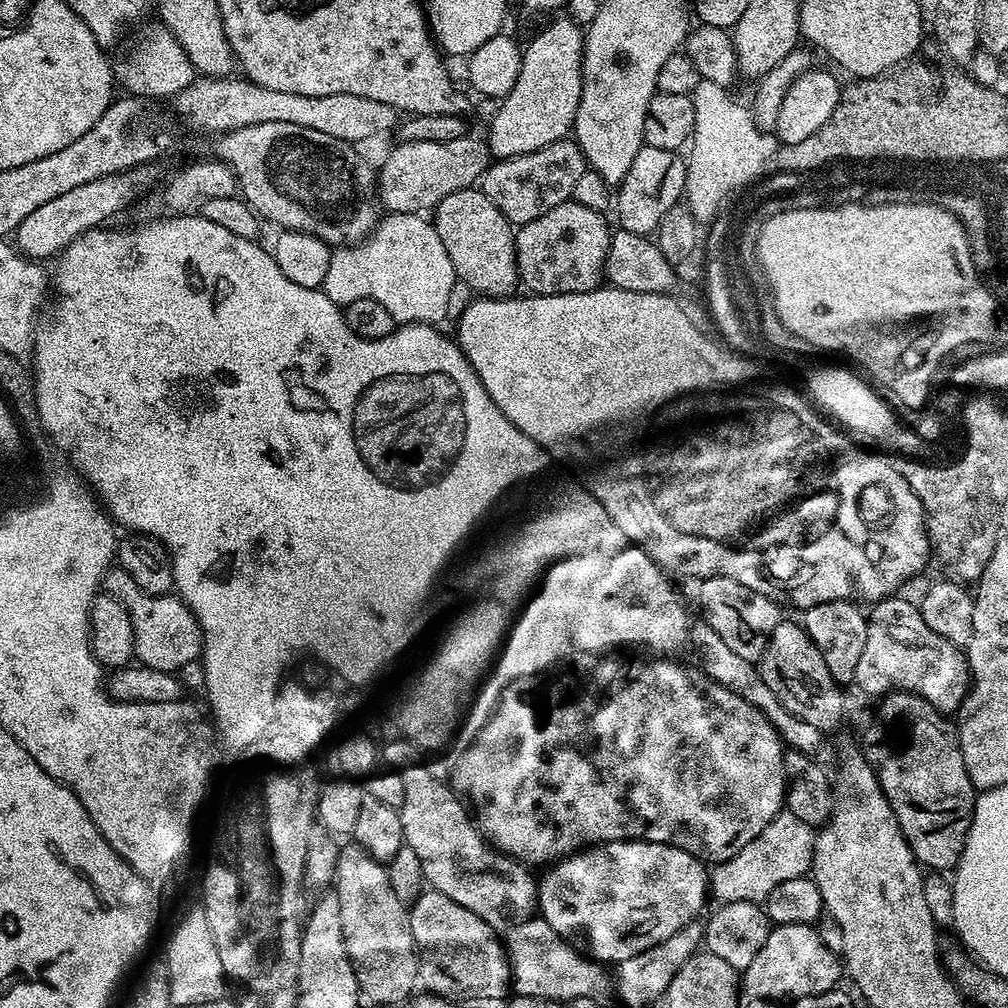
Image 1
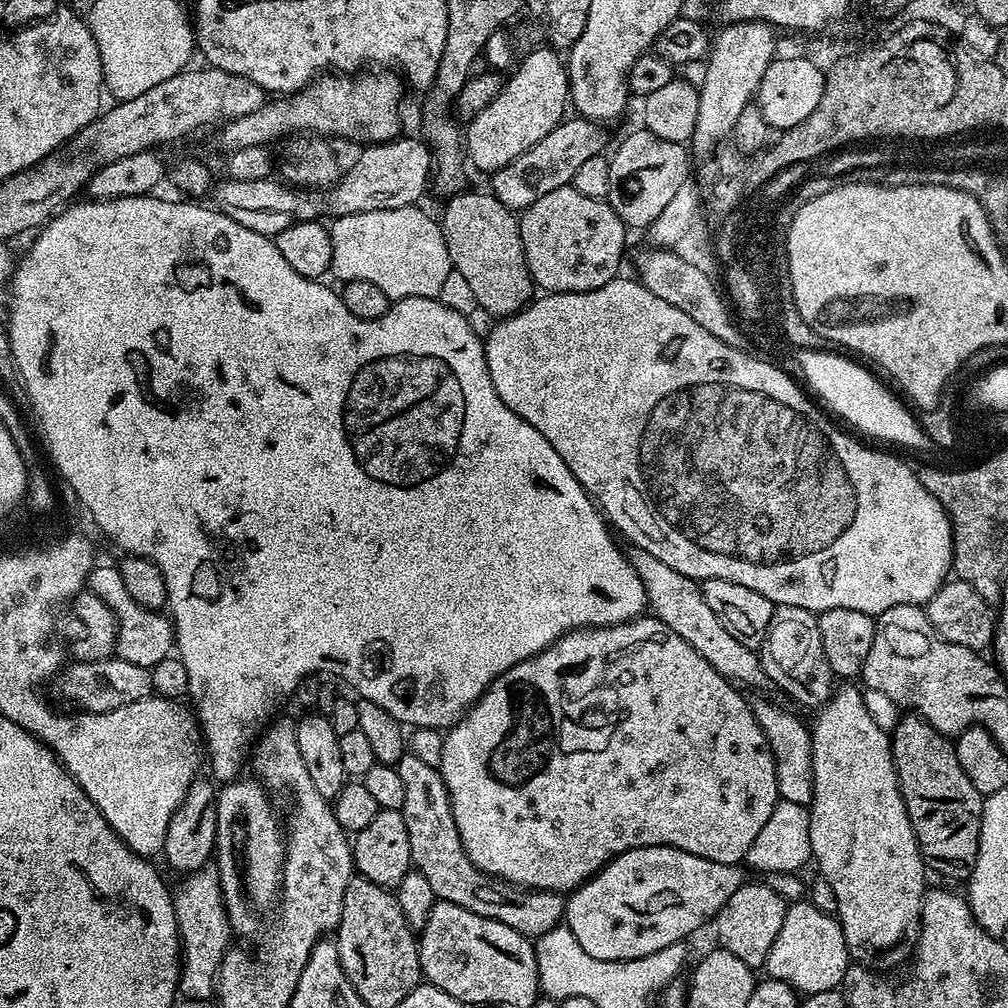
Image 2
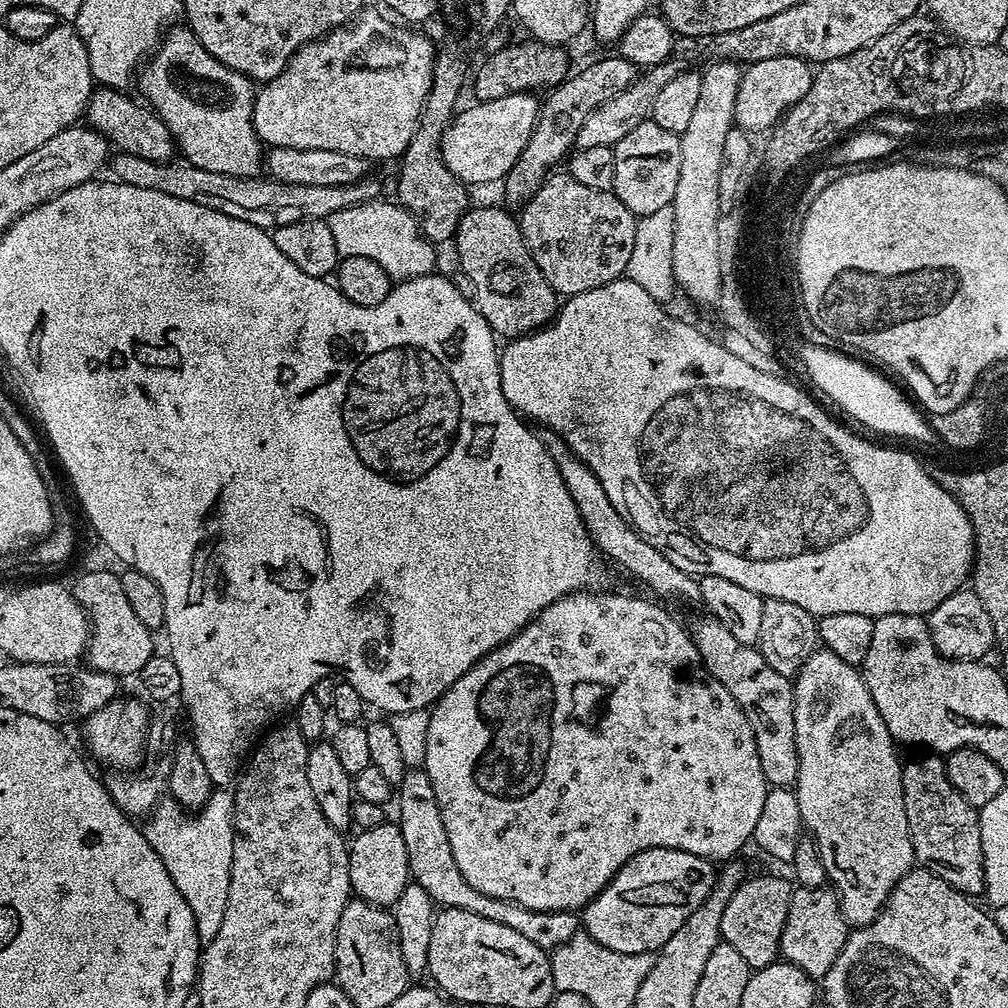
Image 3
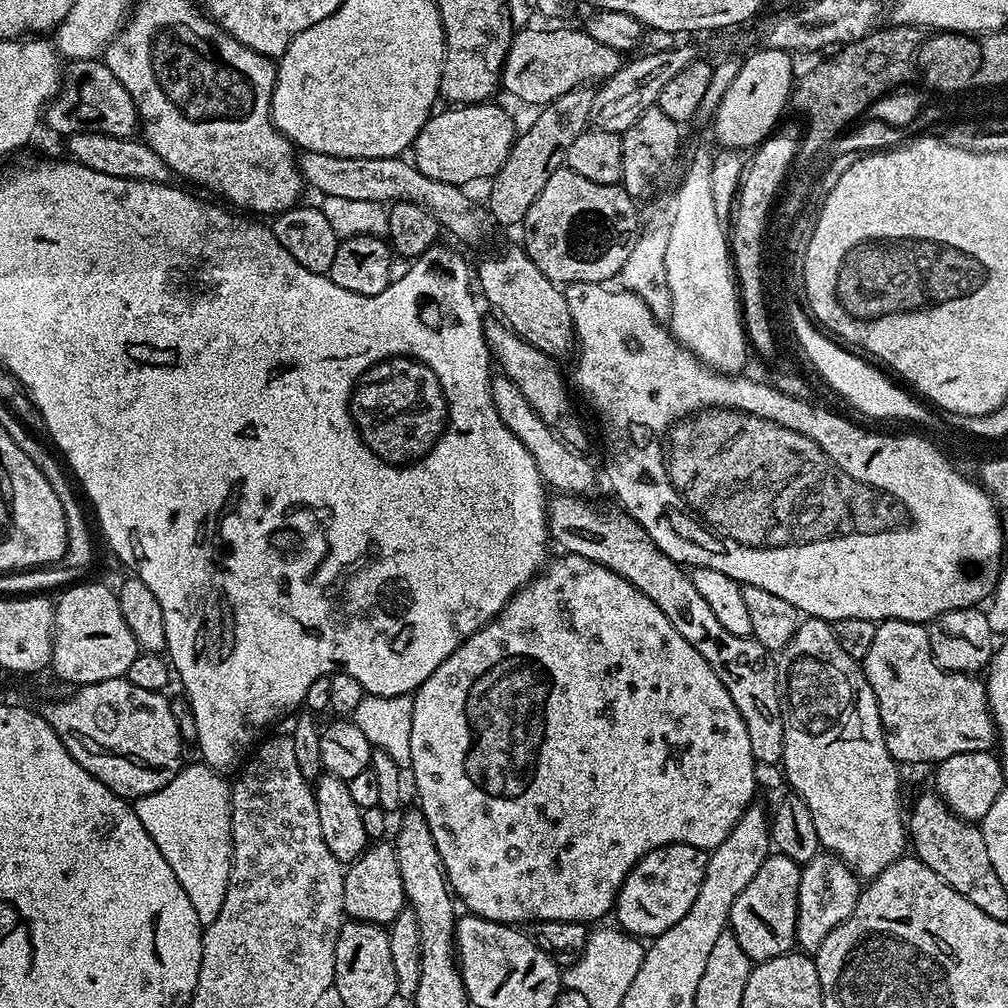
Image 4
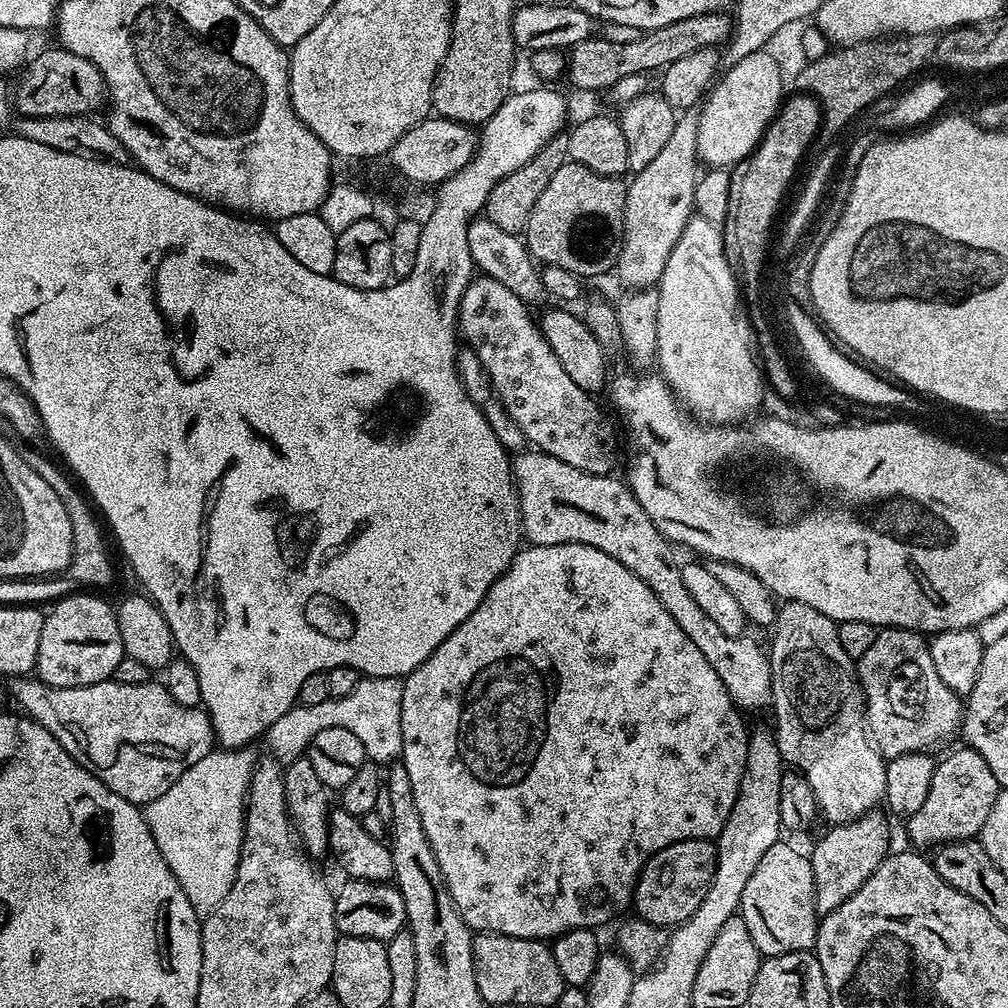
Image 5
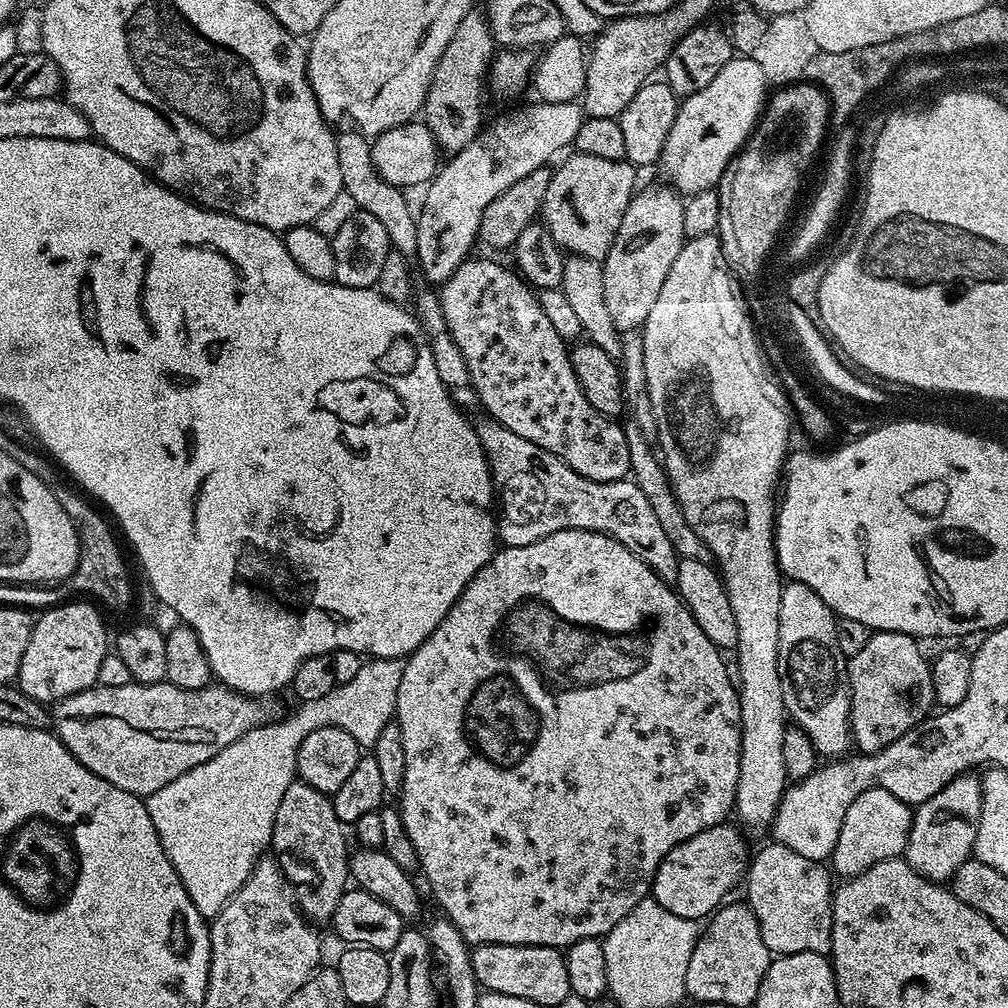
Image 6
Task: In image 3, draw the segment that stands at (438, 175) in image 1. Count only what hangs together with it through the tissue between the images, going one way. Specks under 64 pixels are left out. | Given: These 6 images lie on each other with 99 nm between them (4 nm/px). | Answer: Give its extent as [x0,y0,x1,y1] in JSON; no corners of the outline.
[111,151,380,230]

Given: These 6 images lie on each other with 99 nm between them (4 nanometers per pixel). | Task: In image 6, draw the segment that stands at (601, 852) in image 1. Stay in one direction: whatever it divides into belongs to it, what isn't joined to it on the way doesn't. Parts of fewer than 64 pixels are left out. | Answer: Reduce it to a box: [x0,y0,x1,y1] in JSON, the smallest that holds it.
[651,824,750,922]

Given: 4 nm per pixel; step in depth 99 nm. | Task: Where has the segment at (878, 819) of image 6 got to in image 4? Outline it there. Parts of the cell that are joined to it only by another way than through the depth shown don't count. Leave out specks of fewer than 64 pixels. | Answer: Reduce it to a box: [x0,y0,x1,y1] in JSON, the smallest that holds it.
[796,854,862,954]

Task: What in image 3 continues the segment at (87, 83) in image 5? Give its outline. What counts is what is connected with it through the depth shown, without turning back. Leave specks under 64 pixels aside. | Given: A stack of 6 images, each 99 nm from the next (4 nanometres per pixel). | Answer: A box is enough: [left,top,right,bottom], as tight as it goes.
[87,87,178,162]

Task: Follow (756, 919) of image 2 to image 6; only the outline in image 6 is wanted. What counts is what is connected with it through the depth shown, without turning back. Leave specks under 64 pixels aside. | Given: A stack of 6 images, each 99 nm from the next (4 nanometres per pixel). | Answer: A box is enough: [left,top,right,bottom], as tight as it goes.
[746,842,834,956]

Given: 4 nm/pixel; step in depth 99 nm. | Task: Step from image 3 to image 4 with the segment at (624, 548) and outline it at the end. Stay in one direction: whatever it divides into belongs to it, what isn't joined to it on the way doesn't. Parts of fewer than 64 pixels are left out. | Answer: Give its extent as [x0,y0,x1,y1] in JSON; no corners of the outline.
[492,375,596,498]

